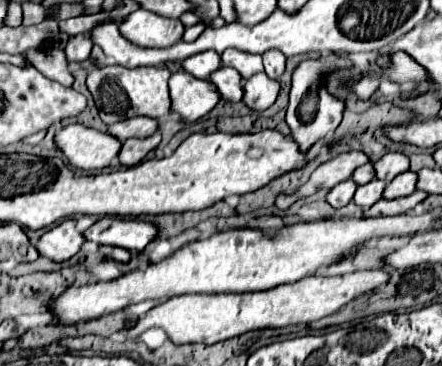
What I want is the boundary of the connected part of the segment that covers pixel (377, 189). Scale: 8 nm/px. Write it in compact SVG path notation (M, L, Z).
M374 178L374 180L370 180L368 184L358 186L358 190L356 190L356 194L354 194L354 202L356 202L358 206L362 206L362 208L368 208L368 206L372 206L374 202L378 202L378 200L382 198L384 188L386 188L386 182Z

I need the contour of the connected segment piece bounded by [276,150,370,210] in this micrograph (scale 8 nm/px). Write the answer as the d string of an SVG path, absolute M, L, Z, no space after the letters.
M350 150L350 152L340 152L338 156L322 162L310 176L310 180L292 196L278 196L276 200L276 206L280 210L288 210L292 206L292 202L296 202L298 198L304 198L304 196L310 196L314 192L318 192L320 188L334 188L338 182L342 180L348 180L352 176L352 172L358 168L358 166L364 166L368 164L370 158L360 152L360 150Z

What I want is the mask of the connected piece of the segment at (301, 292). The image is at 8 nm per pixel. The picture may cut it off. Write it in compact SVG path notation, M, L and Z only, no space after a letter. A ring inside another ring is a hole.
M326 268L315 275L308 275L298 282L282 284L262 292L244 292L244 294L186 294L172 296L166 302L148 310L136 324L126 330L120 330L122 336L136 340L148 328L162 328L174 344L214 344L222 340L230 340L242 336L252 330L262 328L284 328L290 324L314 322L324 316L334 314L350 300L382 286L388 282L388 274L384 270L360 270L352 274L322 274Z

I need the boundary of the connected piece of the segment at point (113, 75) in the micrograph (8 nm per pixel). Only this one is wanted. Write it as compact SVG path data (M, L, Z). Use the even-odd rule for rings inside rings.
M104 66L94 68L88 74L88 90L94 96L96 108L100 112L100 118L104 124L112 126L114 122L134 118L134 116L148 116L148 118L162 118L170 112L170 96L168 96L168 78L170 70L166 68L154 68L154 66L138 66L138 68L126 68L126 66Z

